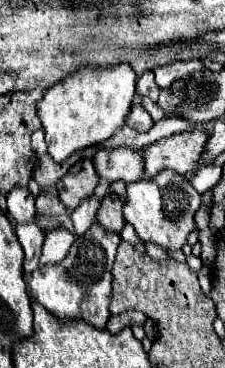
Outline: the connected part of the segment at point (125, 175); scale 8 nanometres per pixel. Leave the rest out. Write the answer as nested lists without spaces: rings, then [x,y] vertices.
[[[115,148],[115,150],[97,150],[93,156],[93,164],[97,168],[99,178],[109,182],[123,180],[127,184],[143,178],[143,154],[133,148]]]

